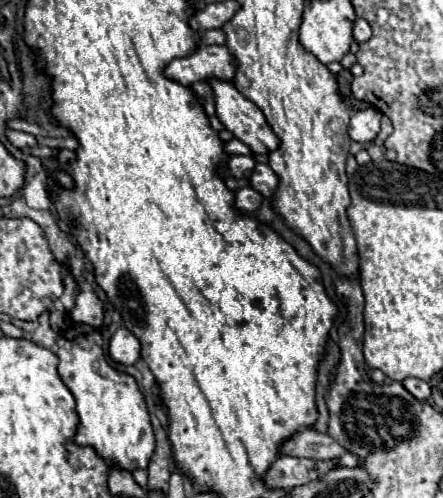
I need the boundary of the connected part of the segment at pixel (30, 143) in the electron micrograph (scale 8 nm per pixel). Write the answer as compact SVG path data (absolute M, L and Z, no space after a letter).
M12 129L6 131L9 141L17 148L34 147L38 145L38 140L35 136Z

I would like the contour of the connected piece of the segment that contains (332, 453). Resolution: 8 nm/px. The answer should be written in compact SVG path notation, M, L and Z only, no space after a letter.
M301 429L295 433L283 449L283 455L307 457L307 459L333 459L345 455L347 449L341 447L329 433L319 433L317 429Z

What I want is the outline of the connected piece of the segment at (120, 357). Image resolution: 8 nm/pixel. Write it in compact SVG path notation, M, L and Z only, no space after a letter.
M117 329L109 341L109 355L119 365L133 365L139 359L139 349L139 341L127 329Z

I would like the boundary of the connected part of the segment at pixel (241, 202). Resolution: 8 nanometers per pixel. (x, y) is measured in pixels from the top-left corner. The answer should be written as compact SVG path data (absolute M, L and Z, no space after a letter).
M243 187L235 195L237 209L245 211L245 213L255 213L261 207L261 201L263 201L263 195L257 193L253 187Z

